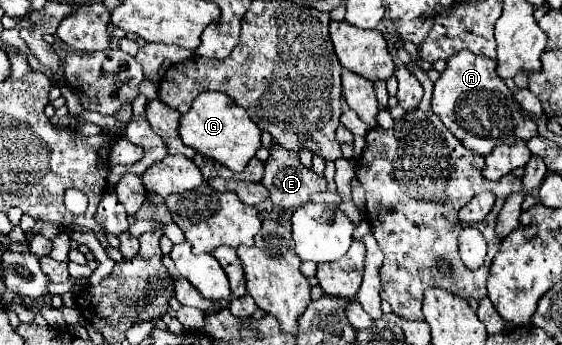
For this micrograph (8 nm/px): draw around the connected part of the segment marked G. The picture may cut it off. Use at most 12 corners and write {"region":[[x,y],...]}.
{"region":[[224,92],[182,114],[186,146],[242,172],[260,128]]}

